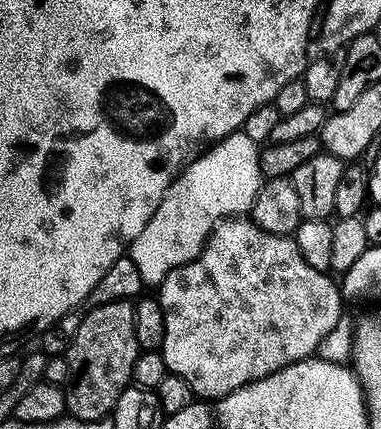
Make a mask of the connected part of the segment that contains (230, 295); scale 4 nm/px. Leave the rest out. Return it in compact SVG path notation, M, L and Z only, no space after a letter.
M246 216L220 221L207 237L199 257L169 271L157 286L157 300L164 313L161 352L167 372L185 379L196 398L218 399L287 365L308 360L345 313L340 286L329 278L327 273L305 263L294 236L271 234Z

